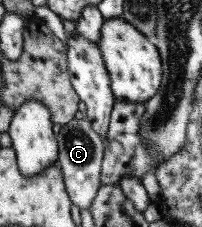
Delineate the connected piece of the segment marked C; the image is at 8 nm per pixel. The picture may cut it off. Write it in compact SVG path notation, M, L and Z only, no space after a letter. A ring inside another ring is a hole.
M71 119L69 122L60 125L56 134L58 155L55 164L62 172L64 188L72 204L77 208L91 206L91 201L96 195L99 186L100 164L103 158L104 145L98 134L91 130L87 119Z

